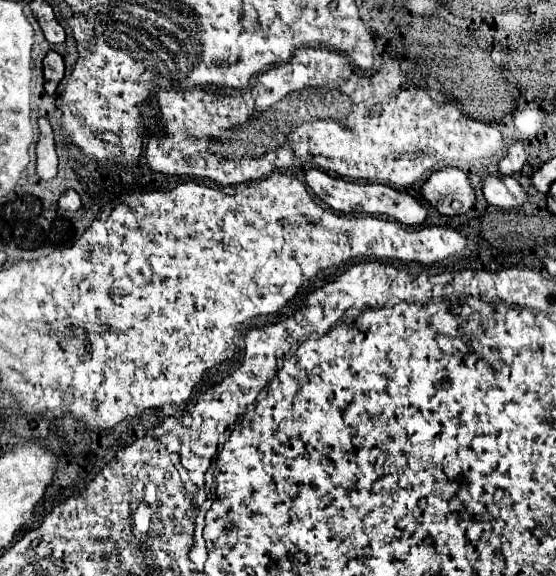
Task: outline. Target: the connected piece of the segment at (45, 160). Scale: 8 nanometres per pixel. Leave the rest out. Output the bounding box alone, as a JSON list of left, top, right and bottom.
[37,118,57,180]

